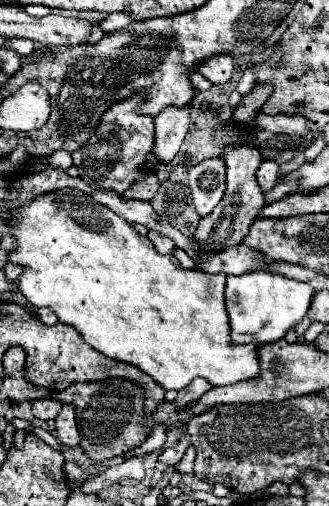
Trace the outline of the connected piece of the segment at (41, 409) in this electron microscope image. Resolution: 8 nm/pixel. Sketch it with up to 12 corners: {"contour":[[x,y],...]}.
{"contour":[[55,398],[33,400],[33,414],[39,420],[53,420],[61,410]]}

